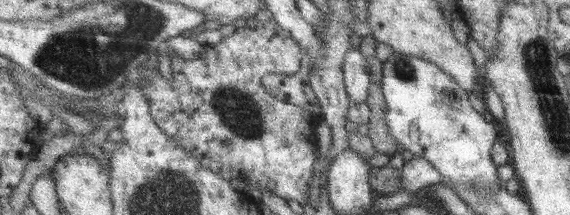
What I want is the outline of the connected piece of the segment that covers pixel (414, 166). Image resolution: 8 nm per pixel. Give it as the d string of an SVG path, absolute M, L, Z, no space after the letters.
M415 156L407 162L401 174L405 183L403 189L409 193L417 193L443 181L443 175L422 156Z

